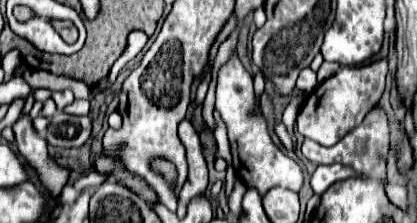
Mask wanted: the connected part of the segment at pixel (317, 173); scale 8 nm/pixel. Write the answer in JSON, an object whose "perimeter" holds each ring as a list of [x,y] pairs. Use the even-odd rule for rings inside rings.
{"perimeter":[[[330,164],[330,166],[318,166],[314,170],[314,174],[310,176],[312,188],[316,194],[322,194],[328,186],[332,186],[338,180],[346,180],[346,178],[354,178],[358,176],[350,166],[342,166],[342,164]]]}

